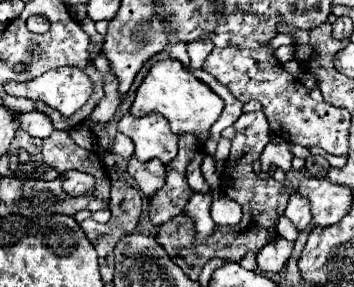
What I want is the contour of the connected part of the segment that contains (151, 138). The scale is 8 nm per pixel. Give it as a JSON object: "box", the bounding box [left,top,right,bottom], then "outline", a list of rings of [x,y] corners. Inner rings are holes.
{"box":[118,114,178,164],"outline":[[[124,114],[118,122],[118,130],[132,138],[134,156],[138,160],[160,158],[168,164],[178,152],[178,136],[168,128],[168,120],[160,114],[148,114],[136,118],[132,114]]]}

